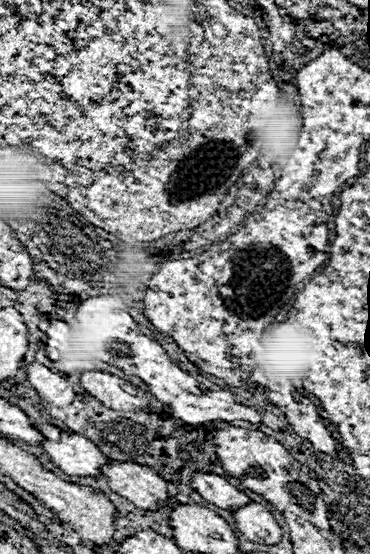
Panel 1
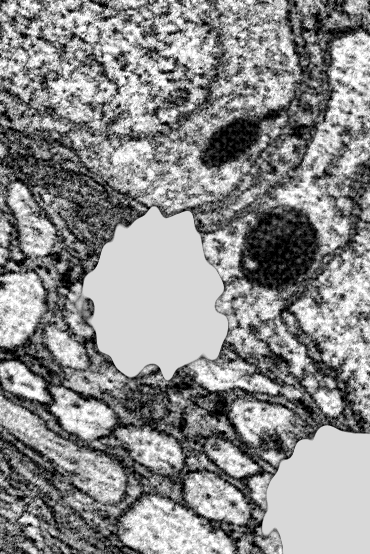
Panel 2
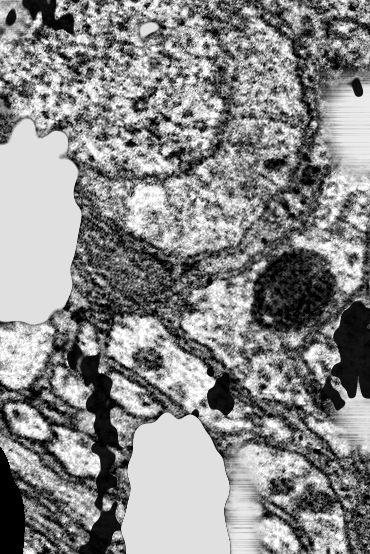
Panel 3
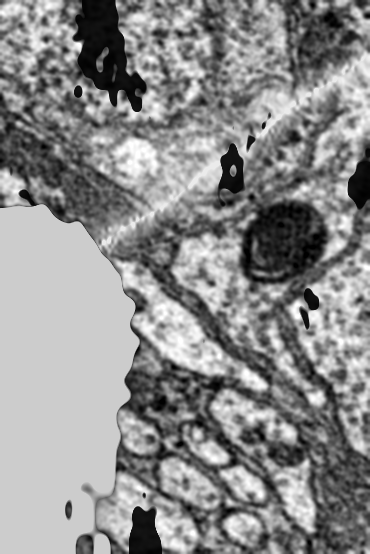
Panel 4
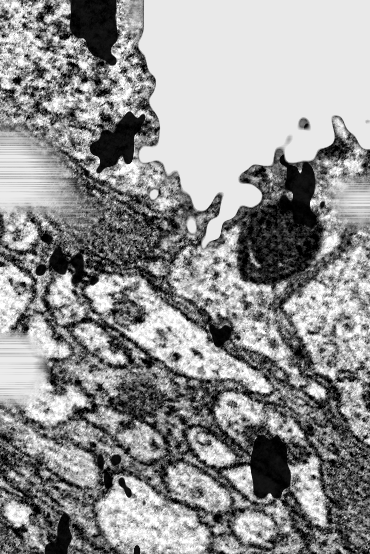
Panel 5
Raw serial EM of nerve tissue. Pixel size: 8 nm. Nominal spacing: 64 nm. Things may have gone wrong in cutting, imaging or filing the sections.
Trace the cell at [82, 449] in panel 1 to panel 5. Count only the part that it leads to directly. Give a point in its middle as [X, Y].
[45, 400]

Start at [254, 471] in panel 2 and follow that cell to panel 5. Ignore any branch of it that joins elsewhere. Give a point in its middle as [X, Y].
[218, 455]

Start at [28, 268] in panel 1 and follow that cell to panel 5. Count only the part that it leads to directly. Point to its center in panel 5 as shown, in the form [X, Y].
[20, 233]

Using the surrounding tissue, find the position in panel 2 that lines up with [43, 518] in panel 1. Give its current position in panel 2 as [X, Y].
[62, 485]

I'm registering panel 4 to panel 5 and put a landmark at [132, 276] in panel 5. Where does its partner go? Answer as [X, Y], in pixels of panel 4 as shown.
[134, 264]

